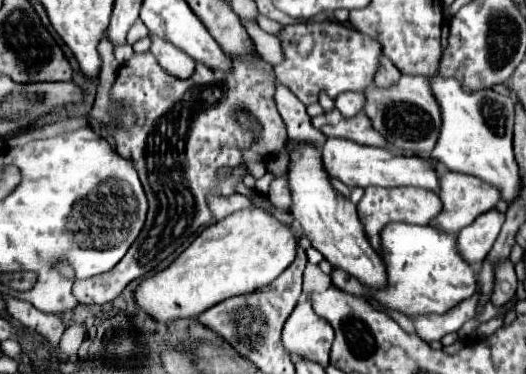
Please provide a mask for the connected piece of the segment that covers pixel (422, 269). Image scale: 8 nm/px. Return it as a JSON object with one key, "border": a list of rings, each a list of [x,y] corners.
{"border":[[[390,223],[380,233],[380,257],[386,265],[388,285],[384,289],[370,289],[362,285],[356,277],[342,269],[332,271],[332,285],[344,293],[372,297],[384,309],[400,311],[406,317],[428,315],[428,313],[446,313],[460,301],[474,295],[476,273],[474,269],[458,255],[456,235],[438,233],[430,225],[410,225],[410,223]]]}

